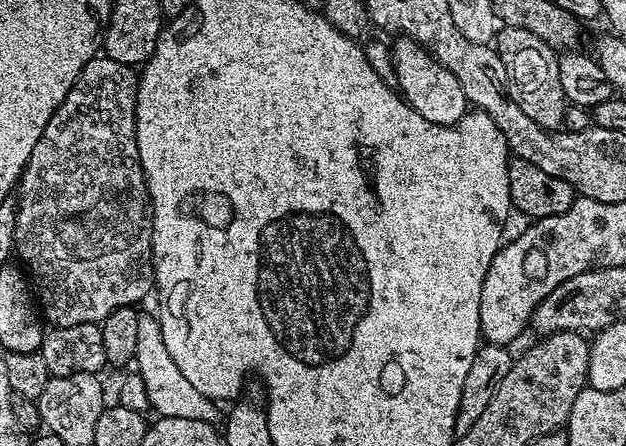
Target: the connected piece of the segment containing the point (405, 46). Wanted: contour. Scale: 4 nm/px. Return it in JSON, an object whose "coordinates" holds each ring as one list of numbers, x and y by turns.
{"coordinates":[[399,37,398,43,393,43,392,57,394,60,394,78,397,89,409,106,424,120,432,120,432,124,454,126,468,113,468,103,464,96,464,88,460,88,460,80,444,68,419,42,411,38]]}

